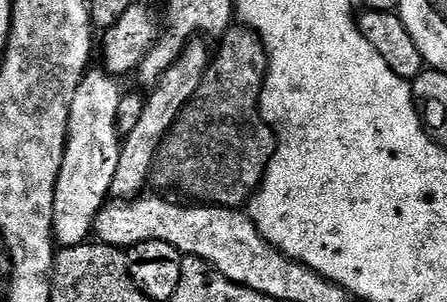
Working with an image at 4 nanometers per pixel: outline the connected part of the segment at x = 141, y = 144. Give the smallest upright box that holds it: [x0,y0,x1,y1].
[111,39,210,201]

